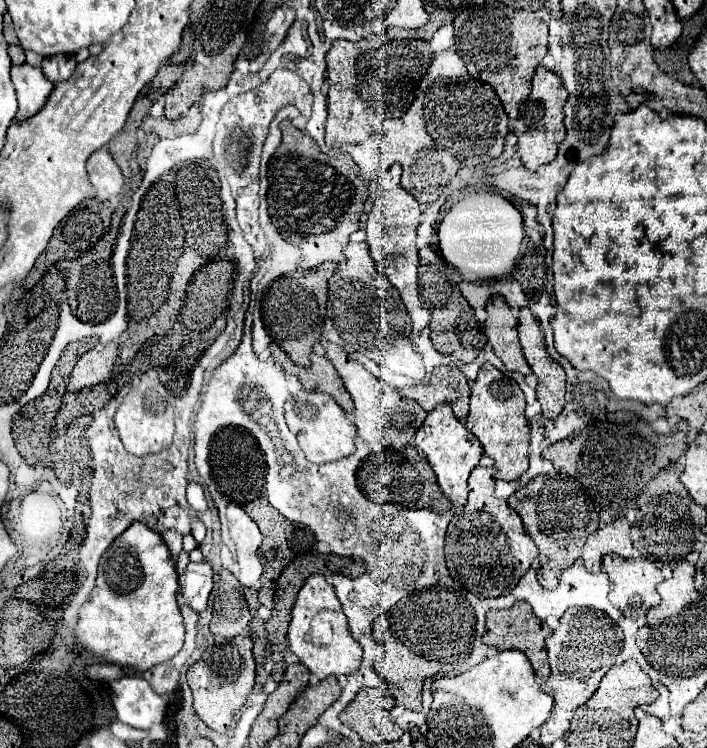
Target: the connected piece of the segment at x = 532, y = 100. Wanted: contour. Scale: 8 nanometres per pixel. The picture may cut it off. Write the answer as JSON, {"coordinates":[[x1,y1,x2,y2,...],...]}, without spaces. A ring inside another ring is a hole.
{"coordinates":[[539,66,535,76,533,76,533,90,531,96,527,100,527,104,521,106,519,110,519,118,515,120,515,124,511,126,511,130,517,134,519,144,517,144,517,152,521,158,524,167,530,172,536,172,539,166,549,164,551,160,555,160,557,150,561,140,565,138,565,126,563,126,563,104,567,102,567,88,563,86,561,78,557,74,553,74,551,70]]}

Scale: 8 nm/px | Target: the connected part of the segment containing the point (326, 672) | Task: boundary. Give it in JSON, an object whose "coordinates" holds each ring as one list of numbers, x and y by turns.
{"coordinates":[[321,574,309,576,303,588,299,590,295,606,291,611,287,640,289,640,289,650,319,680,327,676,341,676,341,674,347,676,361,666,363,648,357,640,353,640,347,628,345,614,341,610,341,602,335,596,333,586]]}

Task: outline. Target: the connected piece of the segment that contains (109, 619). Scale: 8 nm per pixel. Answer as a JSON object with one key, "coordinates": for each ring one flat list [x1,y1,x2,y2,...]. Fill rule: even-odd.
{"coordinates":[[135,522,103,554,103,560,99,562,97,584,89,600,83,604,79,612,75,640,93,656,101,656,107,662,113,662,125,668,135,668,139,674,143,674,151,666,167,662,183,648,185,626,183,626,183,616,177,604,177,590,179,590,179,582,177,582,175,562,171,560,169,548,163,542,161,534,151,532,151,528,147,528,145,524]]}

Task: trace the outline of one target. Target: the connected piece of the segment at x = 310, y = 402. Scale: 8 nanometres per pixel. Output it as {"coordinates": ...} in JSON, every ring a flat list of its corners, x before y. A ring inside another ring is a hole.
{"coordinates":[[301,392,299,396,287,400,285,404,285,420,289,430,297,436,301,450,305,452,307,460,313,464,327,464,341,458,347,458,355,452,355,436,357,428,347,418,343,408,327,394,319,392]]}

